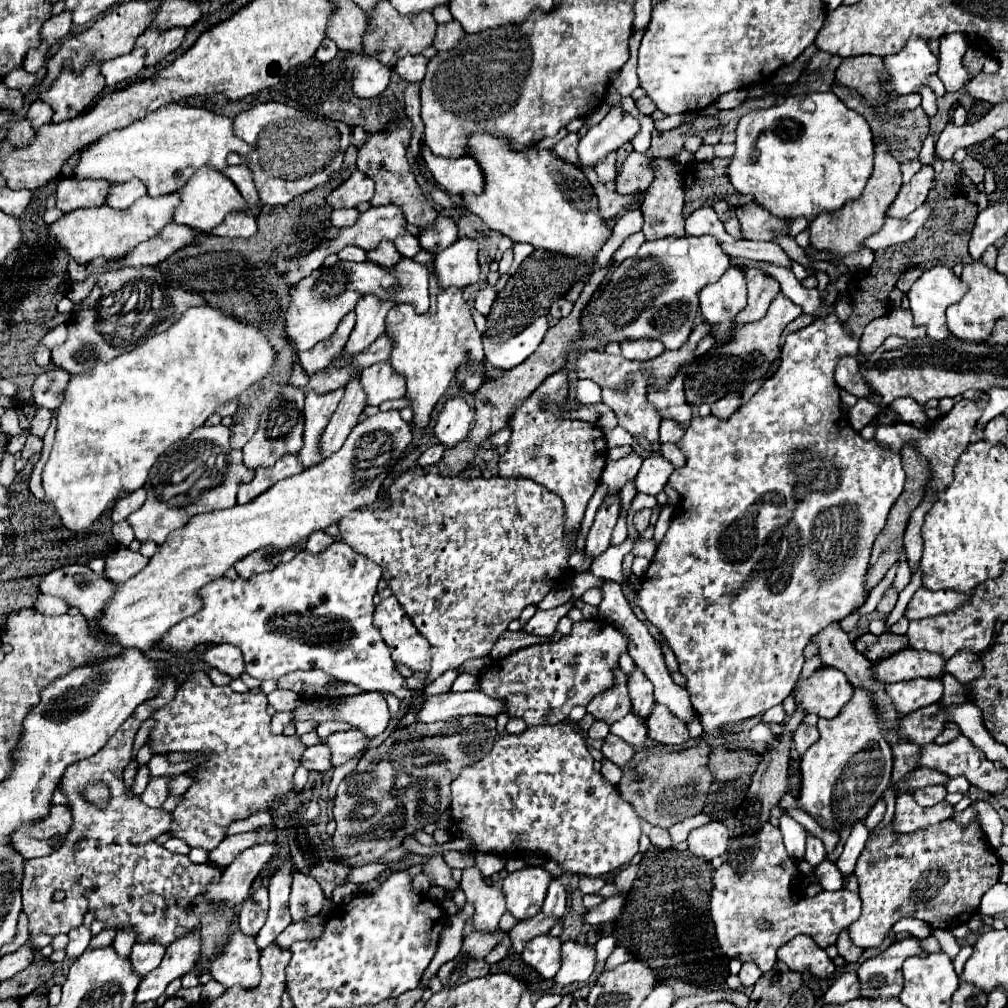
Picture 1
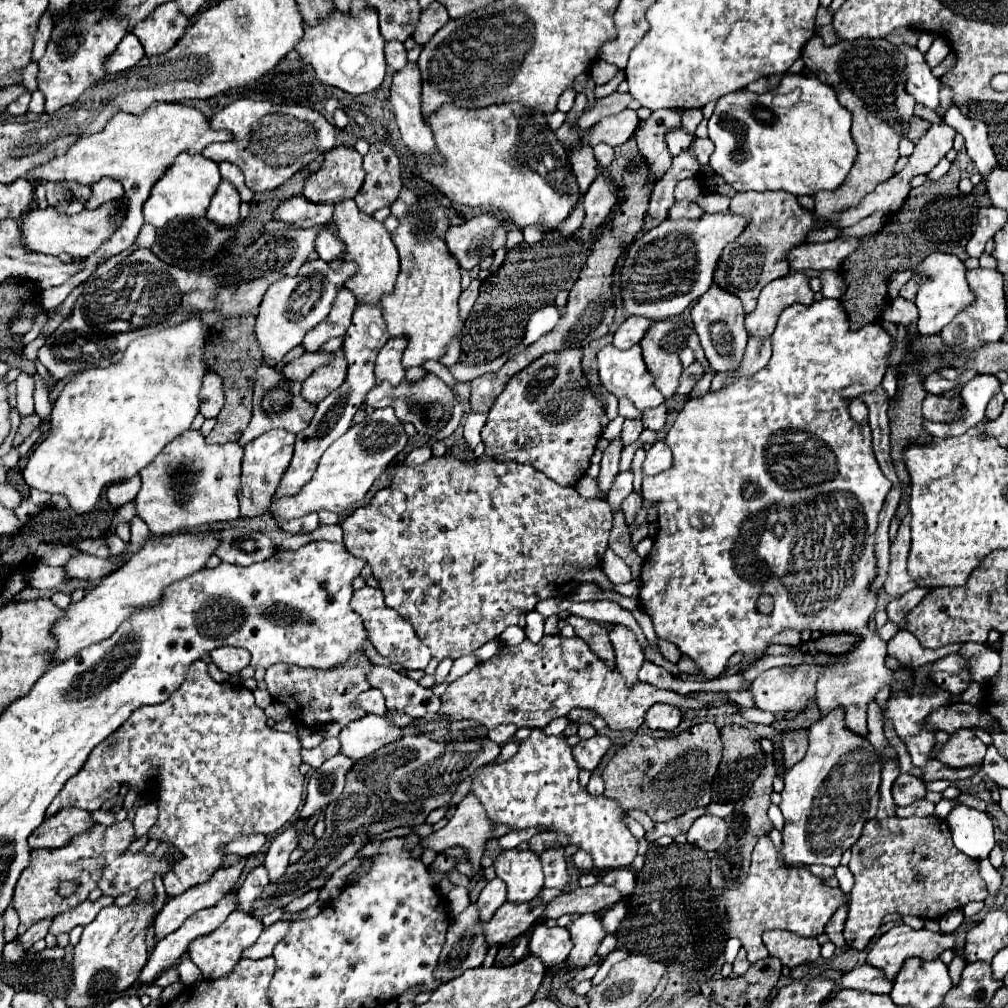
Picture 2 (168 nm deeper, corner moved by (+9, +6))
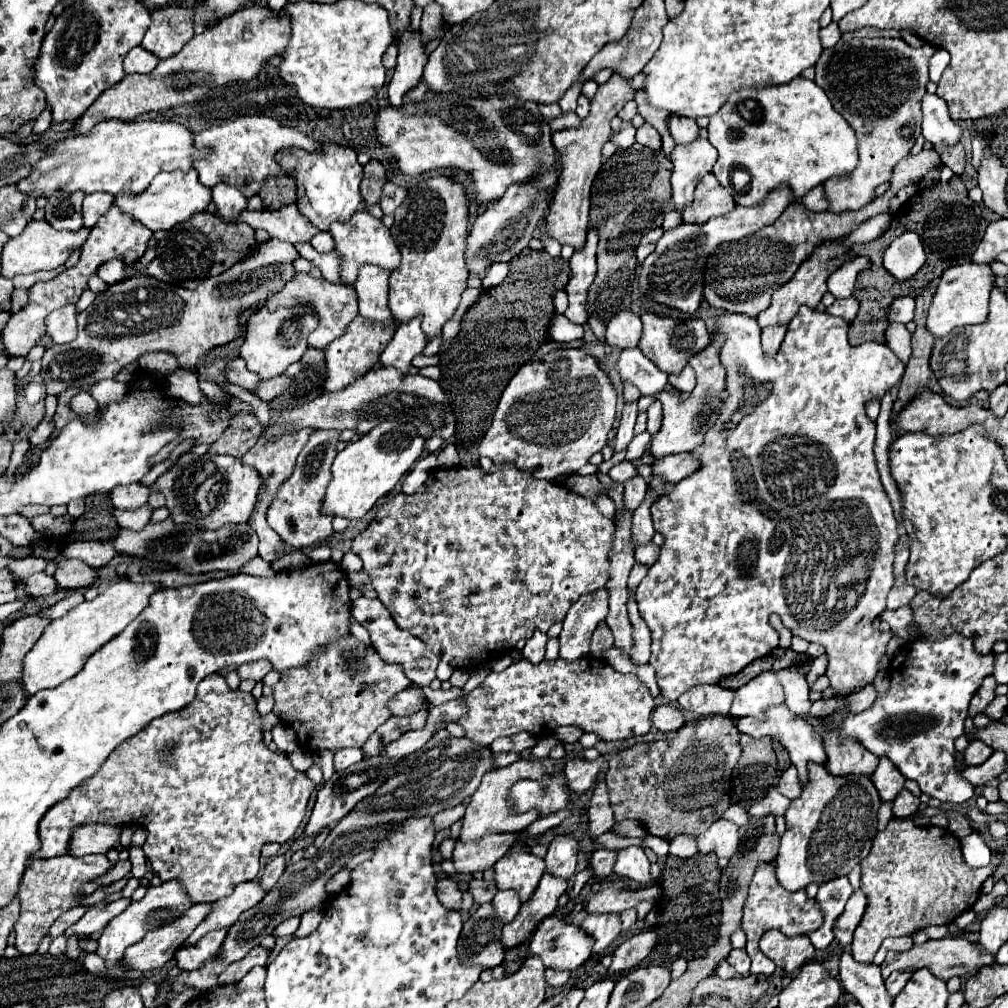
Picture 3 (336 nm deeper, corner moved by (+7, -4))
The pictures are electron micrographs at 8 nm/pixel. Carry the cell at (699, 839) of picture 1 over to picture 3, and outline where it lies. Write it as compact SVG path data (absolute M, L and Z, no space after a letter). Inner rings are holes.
M717 820L709 826L707 832L697 836L701 854L717 854L719 858L731 858L739 846L739 826L729 820Z

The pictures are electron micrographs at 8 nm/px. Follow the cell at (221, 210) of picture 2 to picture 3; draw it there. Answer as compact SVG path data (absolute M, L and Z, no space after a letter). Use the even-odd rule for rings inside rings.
M217 184L213 190L213 202L219 208L219 218L223 222L231 222L239 212L247 208L247 198L229 184Z

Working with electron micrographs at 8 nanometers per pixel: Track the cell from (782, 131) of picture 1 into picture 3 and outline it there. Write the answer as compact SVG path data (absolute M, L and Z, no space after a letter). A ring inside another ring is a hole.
M797 76L795 80L781 84L781 86L739 88L735 92L731 92L727 102L719 108L719 112L709 116L707 130L709 130L709 142L719 152L719 158L713 166L715 178L725 188L733 188L731 174L733 174L735 166L747 170L751 176L747 190L733 194L735 202L741 206L759 204L781 182L787 182L793 188L795 200L801 200L811 188L823 184L827 178L851 172L857 162L855 132L849 128L845 118L839 112L835 112L827 94L813 80L805 80L801 76Z

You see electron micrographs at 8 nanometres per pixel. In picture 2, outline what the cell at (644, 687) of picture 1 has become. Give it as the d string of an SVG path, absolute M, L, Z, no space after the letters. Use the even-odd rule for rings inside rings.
M621 624L613 626L609 638L611 638L611 644L615 648L615 666L625 676L627 684L633 686L639 680L637 674L645 662L641 646L637 644L635 634Z

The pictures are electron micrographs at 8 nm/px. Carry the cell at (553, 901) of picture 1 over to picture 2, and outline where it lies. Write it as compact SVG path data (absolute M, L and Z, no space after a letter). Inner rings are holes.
M551 848L545 854L541 854L541 864L545 872L545 888L563 890L569 878L563 848Z

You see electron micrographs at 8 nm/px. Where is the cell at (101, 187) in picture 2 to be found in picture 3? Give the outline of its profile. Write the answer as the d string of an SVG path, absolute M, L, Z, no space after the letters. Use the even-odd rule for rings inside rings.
M95 192L95 194L87 194L83 200L83 218L85 218L85 226L93 228L95 222L111 208L113 204L113 194L107 192Z

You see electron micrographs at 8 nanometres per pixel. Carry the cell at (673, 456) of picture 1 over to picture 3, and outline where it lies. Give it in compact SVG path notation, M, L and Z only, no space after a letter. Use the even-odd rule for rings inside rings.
M643 432L643 434L635 436L635 438L631 440L631 444L627 446L627 460L629 460L629 462L639 460L639 458L645 454L645 450L649 448L649 442L651 442L651 434L649 434L649 432Z

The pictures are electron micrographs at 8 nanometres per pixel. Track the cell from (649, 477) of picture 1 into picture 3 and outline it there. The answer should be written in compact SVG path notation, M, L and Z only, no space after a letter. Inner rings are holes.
M691 452L685 454L675 454L675 456L665 456L663 460L653 464L655 474L663 476L669 484L677 484L683 478L691 476L695 470L701 468L701 460L695 458Z

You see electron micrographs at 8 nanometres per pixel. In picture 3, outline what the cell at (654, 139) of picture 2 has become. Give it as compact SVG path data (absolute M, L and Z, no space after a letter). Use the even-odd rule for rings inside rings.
M645 122L641 128L637 128L637 142L647 144L649 148L661 150L661 134L649 122Z

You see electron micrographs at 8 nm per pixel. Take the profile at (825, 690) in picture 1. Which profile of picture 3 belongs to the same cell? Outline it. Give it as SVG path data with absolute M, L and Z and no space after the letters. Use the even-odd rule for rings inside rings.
M761 672L745 686L735 690L735 700L731 704L731 712L735 718L753 716L763 718L763 710L771 704L783 702L783 686L779 684L775 672Z

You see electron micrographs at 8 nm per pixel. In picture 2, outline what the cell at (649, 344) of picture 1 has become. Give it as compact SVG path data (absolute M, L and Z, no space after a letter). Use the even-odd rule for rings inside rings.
M637 316L627 318L617 328L617 332L613 336L613 346L619 350L629 350L631 346L641 342L641 338L647 334L649 326L651 326L651 322L645 322L645 318L637 318Z

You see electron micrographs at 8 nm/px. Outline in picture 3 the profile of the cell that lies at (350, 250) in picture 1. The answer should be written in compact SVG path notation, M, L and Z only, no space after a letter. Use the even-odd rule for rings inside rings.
M317 232L313 238L311 238L311 246L317 250L317 252L331 252L335 242L331 238L329 232Z

